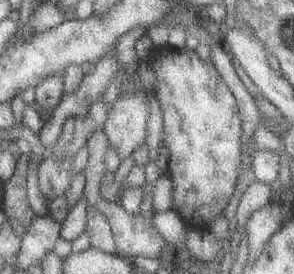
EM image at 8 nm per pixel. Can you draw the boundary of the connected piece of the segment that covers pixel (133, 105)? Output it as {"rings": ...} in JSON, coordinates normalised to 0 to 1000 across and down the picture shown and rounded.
{"rings":[[[456,336],[398,347],[391,376],[361,401],[344,467],[405,580],[432,577],[459,540],[493,529],[500,369],[490,339]]]}

